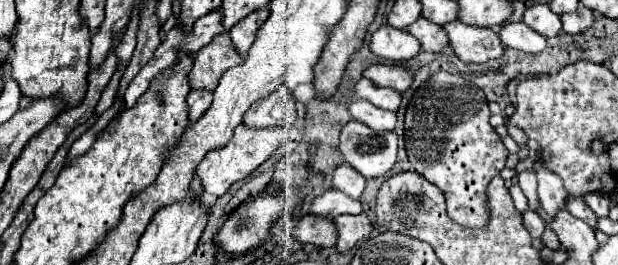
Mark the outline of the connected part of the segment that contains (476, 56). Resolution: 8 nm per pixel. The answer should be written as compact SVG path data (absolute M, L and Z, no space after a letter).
M452 21L442 27L450 39L450 47L460 61L466 63L486 63L490 59L502 57L504 49L498 35L486 27L464 25L462 21Z

